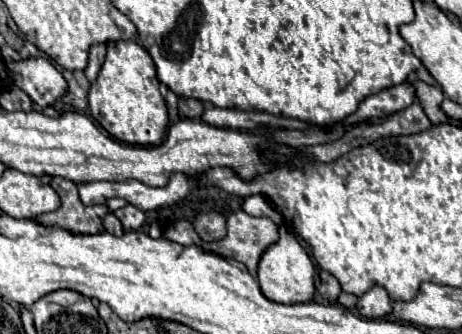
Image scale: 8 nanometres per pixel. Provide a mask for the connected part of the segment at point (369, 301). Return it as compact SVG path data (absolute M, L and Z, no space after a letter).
M374 286L358 300L356 308L364 318L382 318L392 312L392 300L382 286Z

